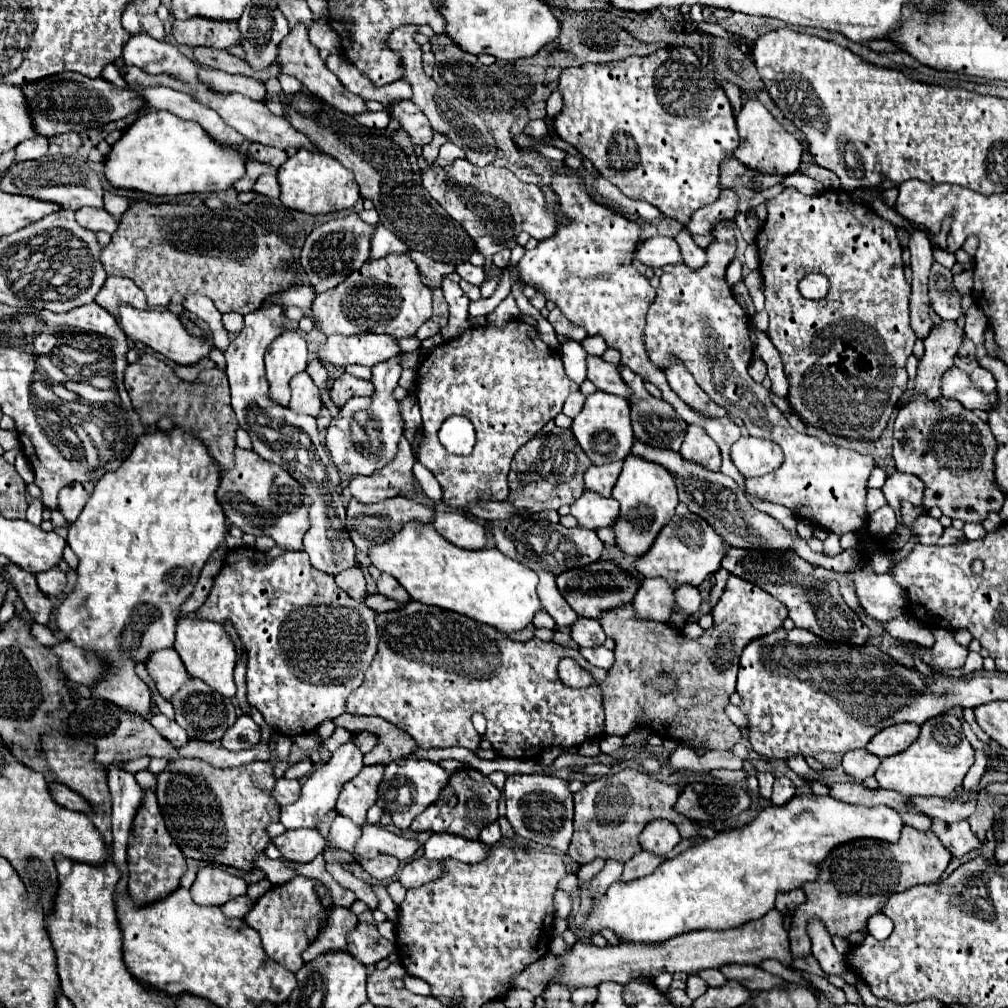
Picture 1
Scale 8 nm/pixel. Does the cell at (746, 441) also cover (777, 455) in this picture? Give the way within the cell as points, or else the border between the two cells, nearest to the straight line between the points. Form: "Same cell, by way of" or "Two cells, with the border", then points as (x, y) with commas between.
Same cell, by way of (775, 457)

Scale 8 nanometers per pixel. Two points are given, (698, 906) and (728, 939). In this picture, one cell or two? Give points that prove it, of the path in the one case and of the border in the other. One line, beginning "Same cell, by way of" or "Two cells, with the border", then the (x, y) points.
Two cells, with the border (674, 938), (679, 936), (679, 934), (686, 934), (692, 931), (730, 930), (731, 928), (742, 926), (751, 920), (762, 918)

